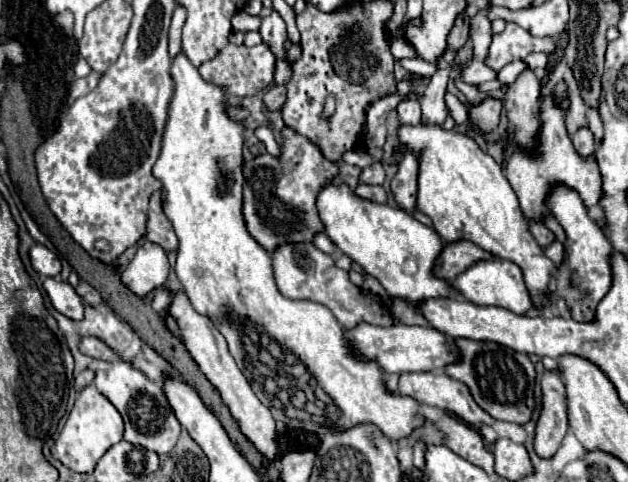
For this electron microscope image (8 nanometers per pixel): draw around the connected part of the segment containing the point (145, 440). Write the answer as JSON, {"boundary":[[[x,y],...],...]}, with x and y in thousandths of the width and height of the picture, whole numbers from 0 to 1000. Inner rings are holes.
{"boundary":[[[132,701],[126,714],[126,726],[132,726],[132,734],[145,734],[158,747],[170,747],[177,751],[174,768],[158,768],[151,780],[151,801],[154,809],[189,851],[189,859],[199,871],[199,913],[215,921],[215,925],[228,925],[234,934],[244,934],[250,942],[266,942],[275,934],[285,896],[288,896],[288,880],[282,876],[275,851],[269,846],[266,830],[256,817],[256,801],[240,793],[228,772],[215,768],[215,763],[202,763],[202,751],[183,743],[183,734],[154,701]]]}

